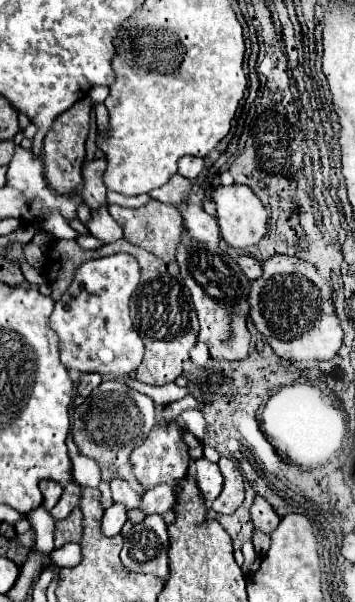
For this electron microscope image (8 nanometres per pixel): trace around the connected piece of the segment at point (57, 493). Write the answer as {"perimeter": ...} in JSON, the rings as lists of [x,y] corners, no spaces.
{"perimeter":[[[41,481],[41,491],[43,491],[43,505],[47,509],[53,509],[63,495],[63,487],[57,481]]]}

